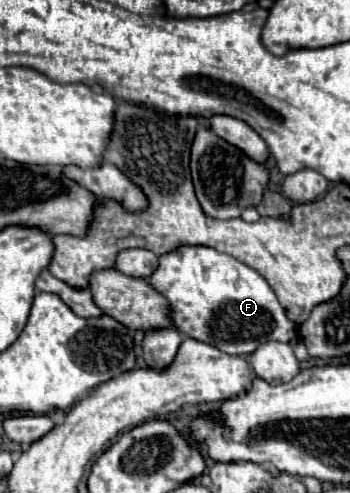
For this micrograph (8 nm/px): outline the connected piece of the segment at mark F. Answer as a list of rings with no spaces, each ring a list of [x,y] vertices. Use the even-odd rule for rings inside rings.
[[[174,249],[160,257],[160,265],[148,281],[172,305],[172,319],[178,329],[224,353],[246,355],[266,341],[290,343],[296,337],[296,323],[288,319],[268,281],[256,269],[216,249]]]

